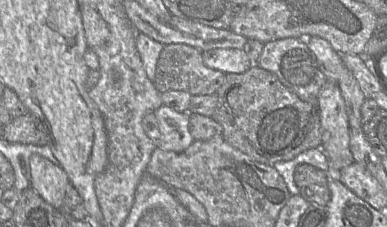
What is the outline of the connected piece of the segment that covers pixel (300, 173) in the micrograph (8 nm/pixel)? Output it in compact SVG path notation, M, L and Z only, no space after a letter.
M299 164L294 170L299 194L310 204L327 206L330 201L329 173L309 164Z

